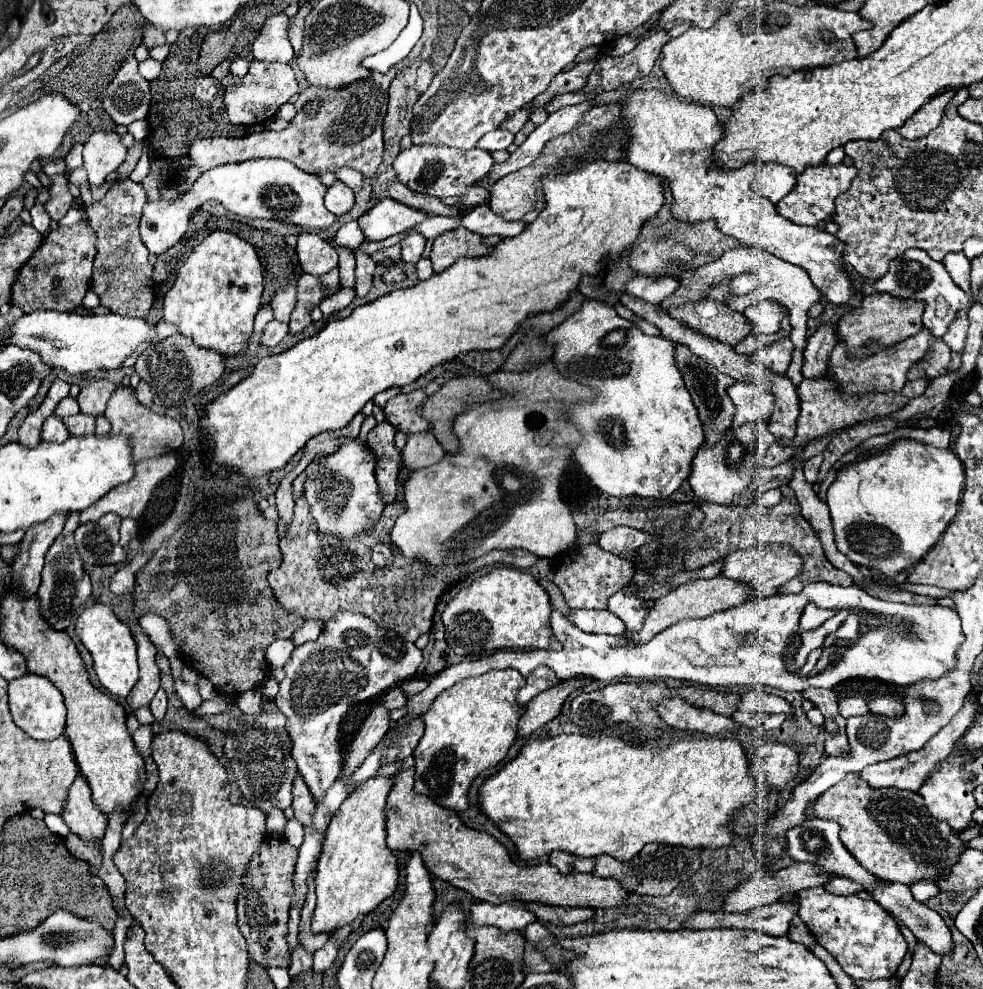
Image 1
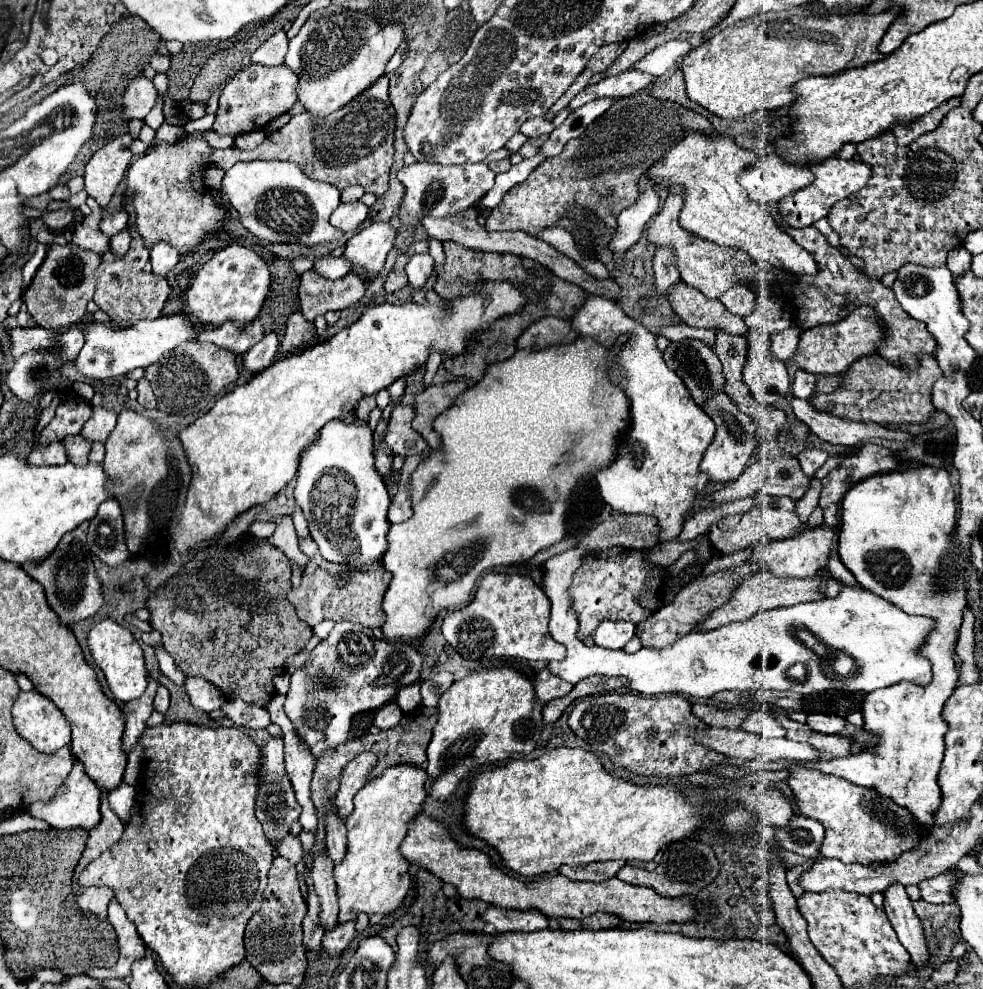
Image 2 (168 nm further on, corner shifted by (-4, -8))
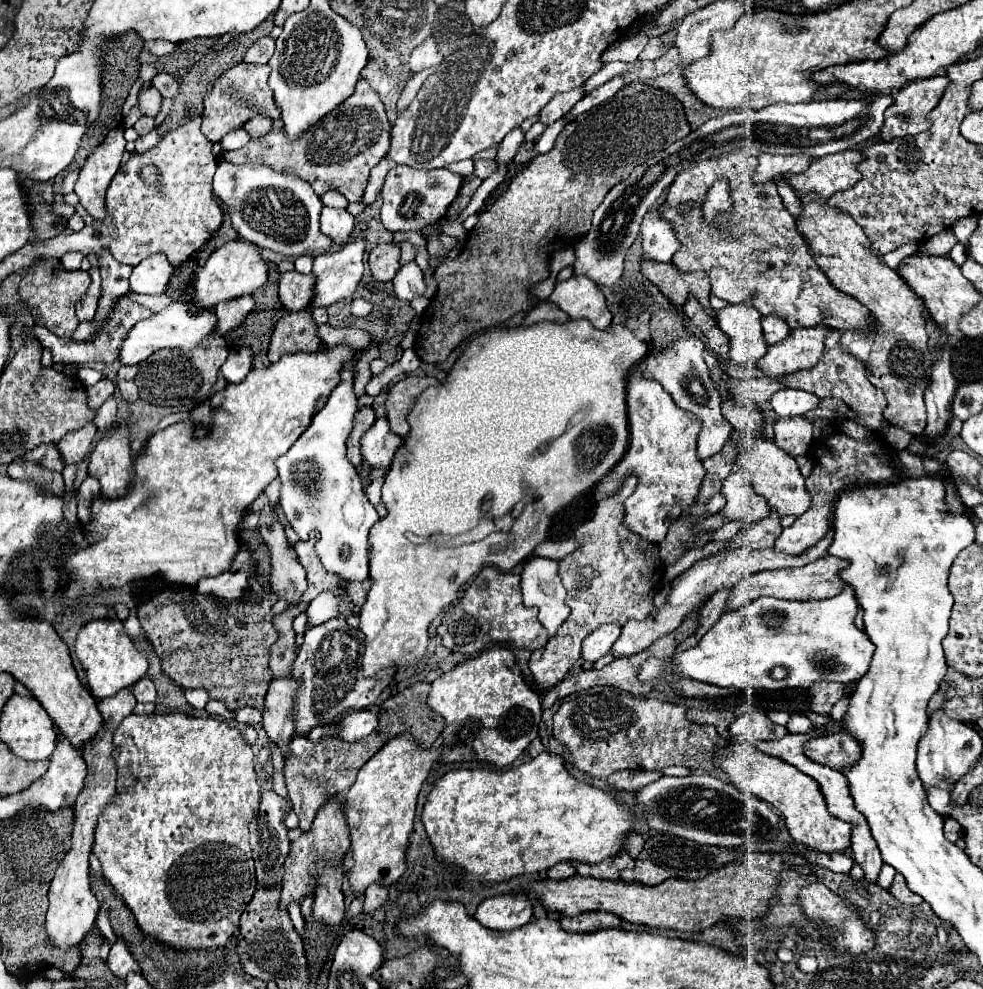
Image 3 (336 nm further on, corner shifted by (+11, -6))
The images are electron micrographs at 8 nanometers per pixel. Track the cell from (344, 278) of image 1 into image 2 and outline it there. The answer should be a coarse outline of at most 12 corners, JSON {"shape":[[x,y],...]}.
{"shape":[[312,269],[300,276],[304,318],[356,304],[366,284],[349,273],[328,280]]}

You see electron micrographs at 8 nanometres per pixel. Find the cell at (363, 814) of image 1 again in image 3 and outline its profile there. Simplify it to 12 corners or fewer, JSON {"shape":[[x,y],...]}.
{"shape":[[395,736],[345,794],[353,898],[405,872],[441,750]]}

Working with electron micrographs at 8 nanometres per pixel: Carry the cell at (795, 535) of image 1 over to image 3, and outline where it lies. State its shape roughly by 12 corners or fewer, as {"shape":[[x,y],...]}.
{"shape":[[741,466],[723,480],[729,522],[755,524],[769,504]]}

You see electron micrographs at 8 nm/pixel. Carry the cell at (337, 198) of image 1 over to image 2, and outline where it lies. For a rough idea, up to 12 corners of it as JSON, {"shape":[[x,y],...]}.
{"shape":[[362,202],[340,204],[330,224],[346,234],[368,218]]}

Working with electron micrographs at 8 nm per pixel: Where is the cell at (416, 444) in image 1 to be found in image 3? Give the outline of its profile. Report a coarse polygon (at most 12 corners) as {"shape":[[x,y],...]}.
{"shape":[[385,478],[373,480],[365,490],[381,518],[387,516],[387,508],[381,500],[381,486]]}

